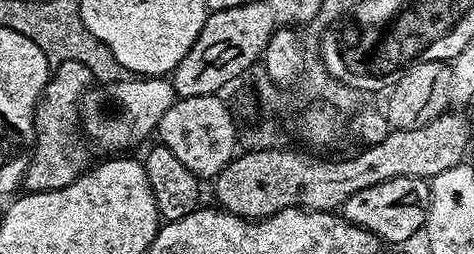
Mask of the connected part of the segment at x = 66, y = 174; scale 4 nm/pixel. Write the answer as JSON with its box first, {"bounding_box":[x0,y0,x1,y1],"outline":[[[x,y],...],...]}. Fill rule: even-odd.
{"bounding_box":[23,61,94,193],"outline":[[[78,61],[60,62],[52,70],[35,111],[37,144],[33,147],[33,157],[29,161],[29,170],[25,173],[23,182],[28,192],[46,193],[67,187],[75,178],[81,176],[90,164],[89,157],[85,154],[85,141],[81,138],[83,118],[80,103],[81,98],[94,84],[92,71]]]}

